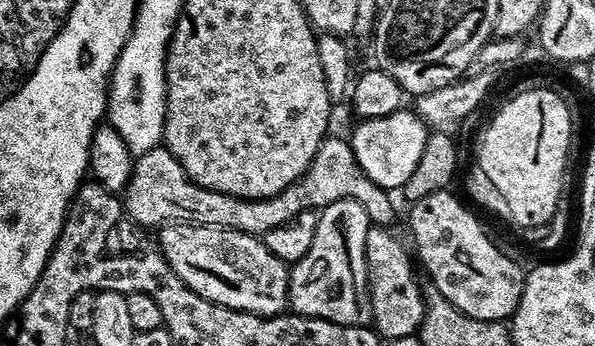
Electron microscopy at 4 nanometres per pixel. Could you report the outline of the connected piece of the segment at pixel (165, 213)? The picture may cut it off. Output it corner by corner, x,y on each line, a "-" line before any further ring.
335,136
328,137
317,152
307,176
283,194
278,194
275,198
266,198
263,202
248,202
246,198
218,194
197,185
187,175
185,168
181,168
176,158
167,149
160,148
148,154
138,155
125,191
125,214
140,228
164,228
172,224
186,224
264,236
289,225
304,211
319,212
343,198
360,202
376,227
394,227
395,206
391,203
392,195
371,182
359,169
350,141
342,142

